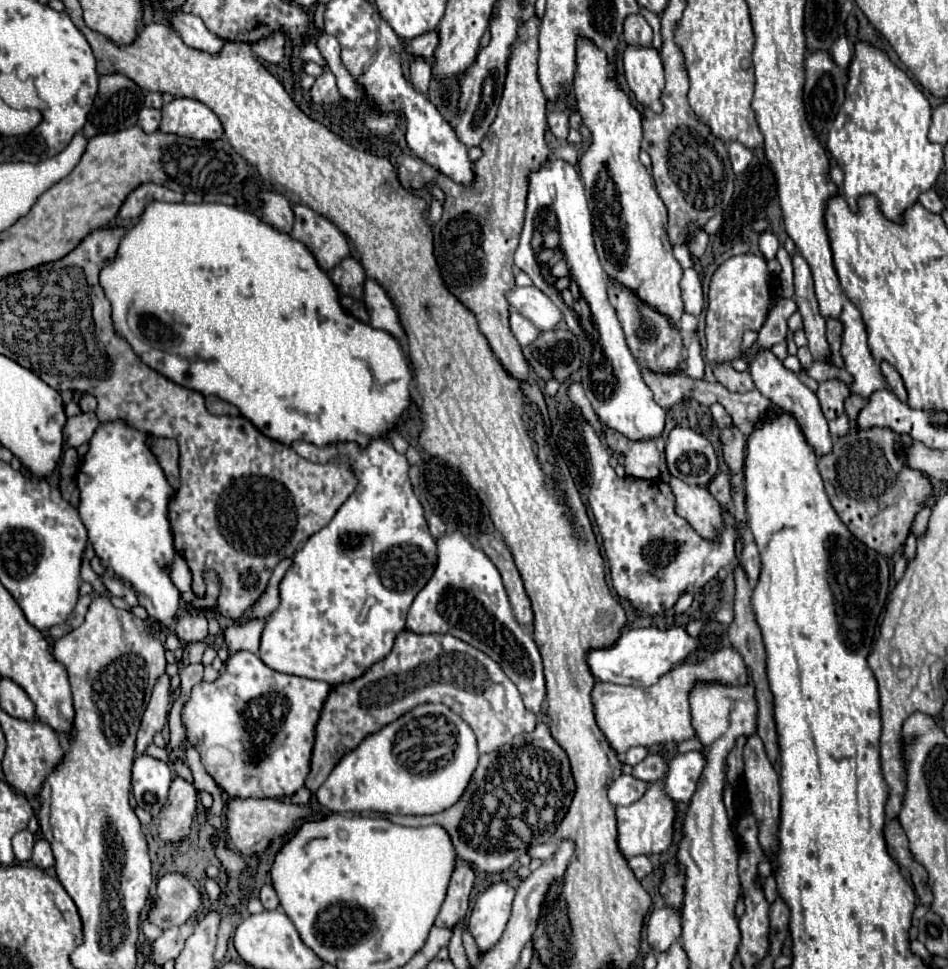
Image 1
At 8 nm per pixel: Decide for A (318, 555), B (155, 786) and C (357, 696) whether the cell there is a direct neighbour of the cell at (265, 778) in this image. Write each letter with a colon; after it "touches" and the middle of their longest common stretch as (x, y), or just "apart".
A: touches (292, 674)
B: apart
C: touches (314, 736)

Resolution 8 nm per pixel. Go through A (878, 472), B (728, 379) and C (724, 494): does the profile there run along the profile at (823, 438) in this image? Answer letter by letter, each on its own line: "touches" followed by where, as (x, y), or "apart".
A: touches (829, 450)
B: touches (751, 378)
C: apart

